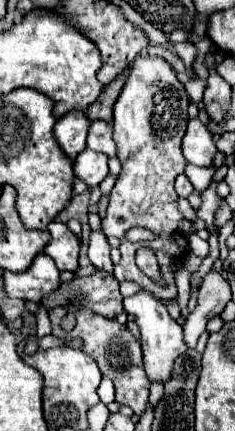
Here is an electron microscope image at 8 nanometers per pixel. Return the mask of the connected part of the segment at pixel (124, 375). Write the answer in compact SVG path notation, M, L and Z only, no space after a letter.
M53 309L49 313L53 335L61 337L61 339L81 339L83 351L95 359L101 375L109 377L113 381L115 391L117 391L117 401L121 405L129 405L137 415L141 415L143 405L147 405L147 397L149 397L149 379L147 379L145 367L143 367L143 351L141 351L139 341L131 335L131 331L127 327L119 325L115 319L105 319L95 313L87 313L87 309L83 313L77 313L75 327L71 331L65 331L61 327L61 321L65 315L67 315L65 309Z

